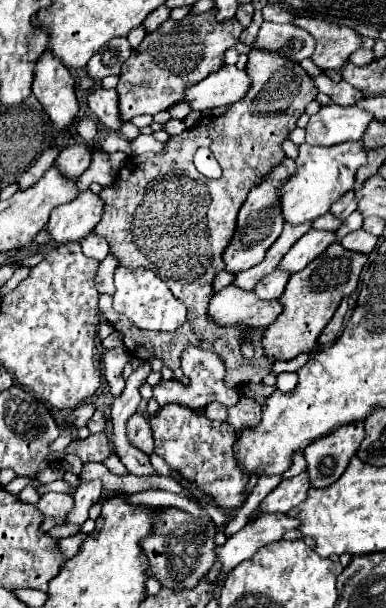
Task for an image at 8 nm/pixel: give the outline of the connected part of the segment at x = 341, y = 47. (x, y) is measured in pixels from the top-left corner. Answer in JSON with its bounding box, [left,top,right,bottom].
[294,16,360,70]

